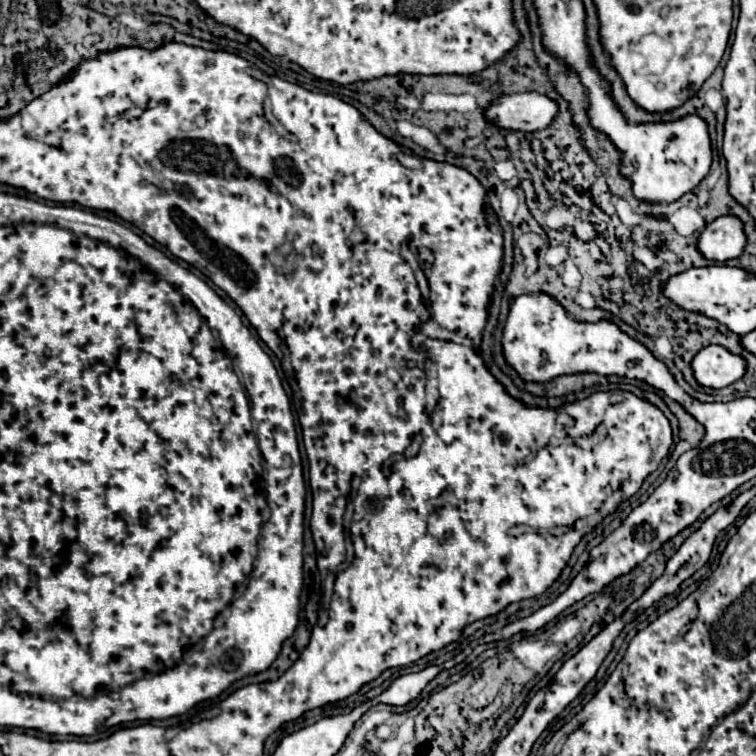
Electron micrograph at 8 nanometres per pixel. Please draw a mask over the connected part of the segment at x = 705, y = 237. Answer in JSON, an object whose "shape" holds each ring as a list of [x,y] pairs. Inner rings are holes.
{"shape":[[[721,216],[707,224],[697,242],[701,256],[713,262],[727,262],[739,258],[743,246],[745,246],[743,226],[735,216]]]}

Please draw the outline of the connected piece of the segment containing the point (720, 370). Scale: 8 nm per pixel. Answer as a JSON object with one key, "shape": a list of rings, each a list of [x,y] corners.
{"shape":[[[707,346],[691,362],[695,380],[705,388],[725,388],[745,374],[741,356],[727,352],[723,346]]]}

